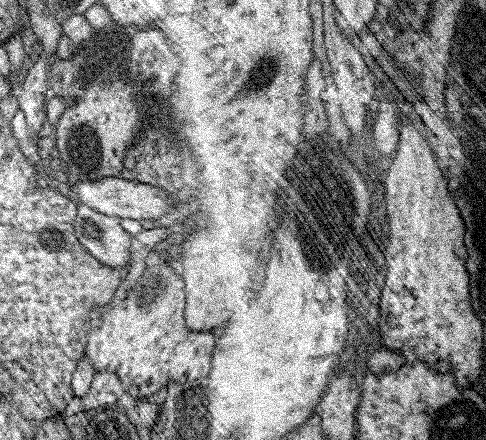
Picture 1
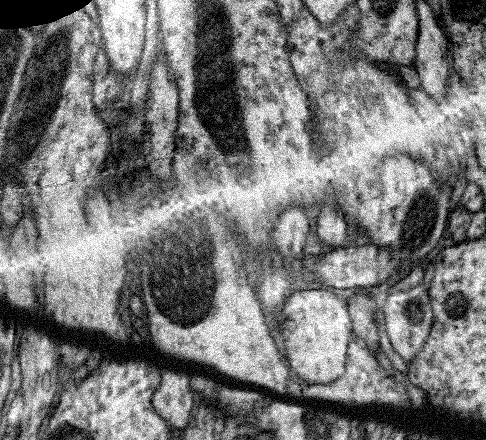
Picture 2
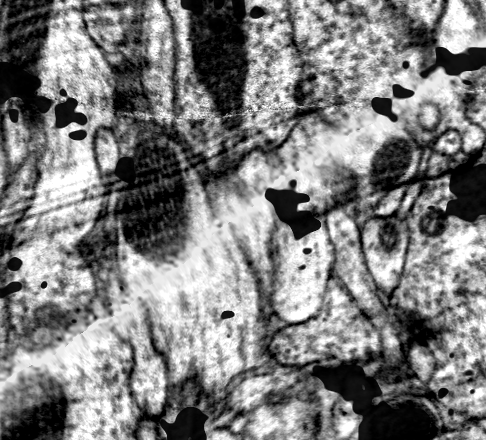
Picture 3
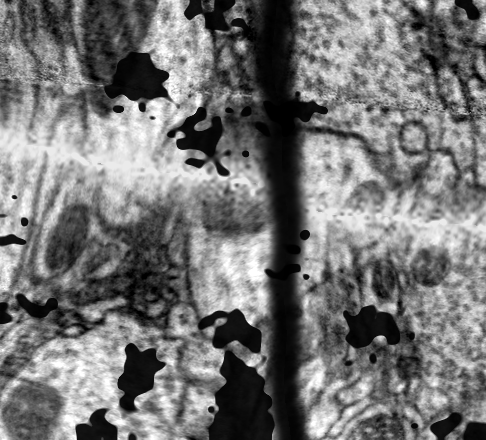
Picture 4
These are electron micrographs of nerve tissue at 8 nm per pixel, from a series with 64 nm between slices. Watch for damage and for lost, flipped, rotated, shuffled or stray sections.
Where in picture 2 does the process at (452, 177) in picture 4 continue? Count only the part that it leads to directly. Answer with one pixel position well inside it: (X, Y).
(472, 199)

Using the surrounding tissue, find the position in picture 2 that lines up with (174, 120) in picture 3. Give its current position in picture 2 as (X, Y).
(174, 157)

